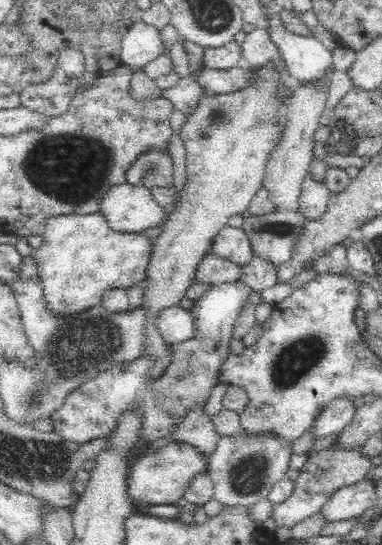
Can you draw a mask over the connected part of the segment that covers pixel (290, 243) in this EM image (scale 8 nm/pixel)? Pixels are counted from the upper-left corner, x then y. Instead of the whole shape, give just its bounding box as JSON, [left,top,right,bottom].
[242,210,306,268]

